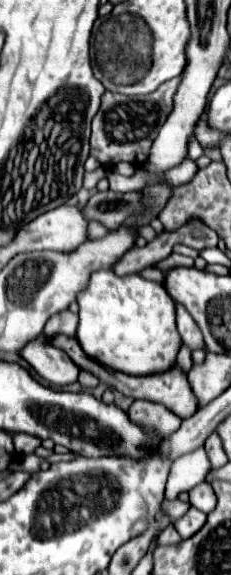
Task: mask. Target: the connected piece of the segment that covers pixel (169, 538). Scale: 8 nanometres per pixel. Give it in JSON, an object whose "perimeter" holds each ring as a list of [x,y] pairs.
{"perimeter":[[[167,526],[161,536],[157,538],[157,546],[173,546],[173,544],[179,544],[181,542],[181,536],[175,532],[173,526]]]}

